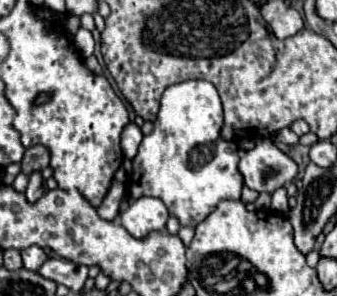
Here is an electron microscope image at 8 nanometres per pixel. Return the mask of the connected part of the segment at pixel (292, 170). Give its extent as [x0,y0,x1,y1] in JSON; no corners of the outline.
[238,138,298,194]

